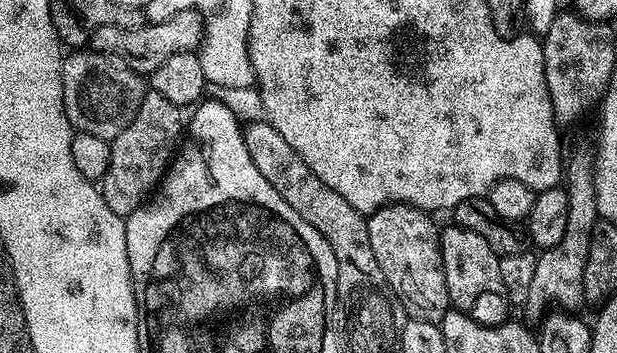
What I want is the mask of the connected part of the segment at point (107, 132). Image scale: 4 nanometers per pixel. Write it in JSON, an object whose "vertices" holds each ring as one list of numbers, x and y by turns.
{"vertices":[[76,50,63,57,62,98,64,115,76,132,94,134,109,142,115,140,134,118,146,91,141,73,132,71,119,56,106,56,91,50]]}

